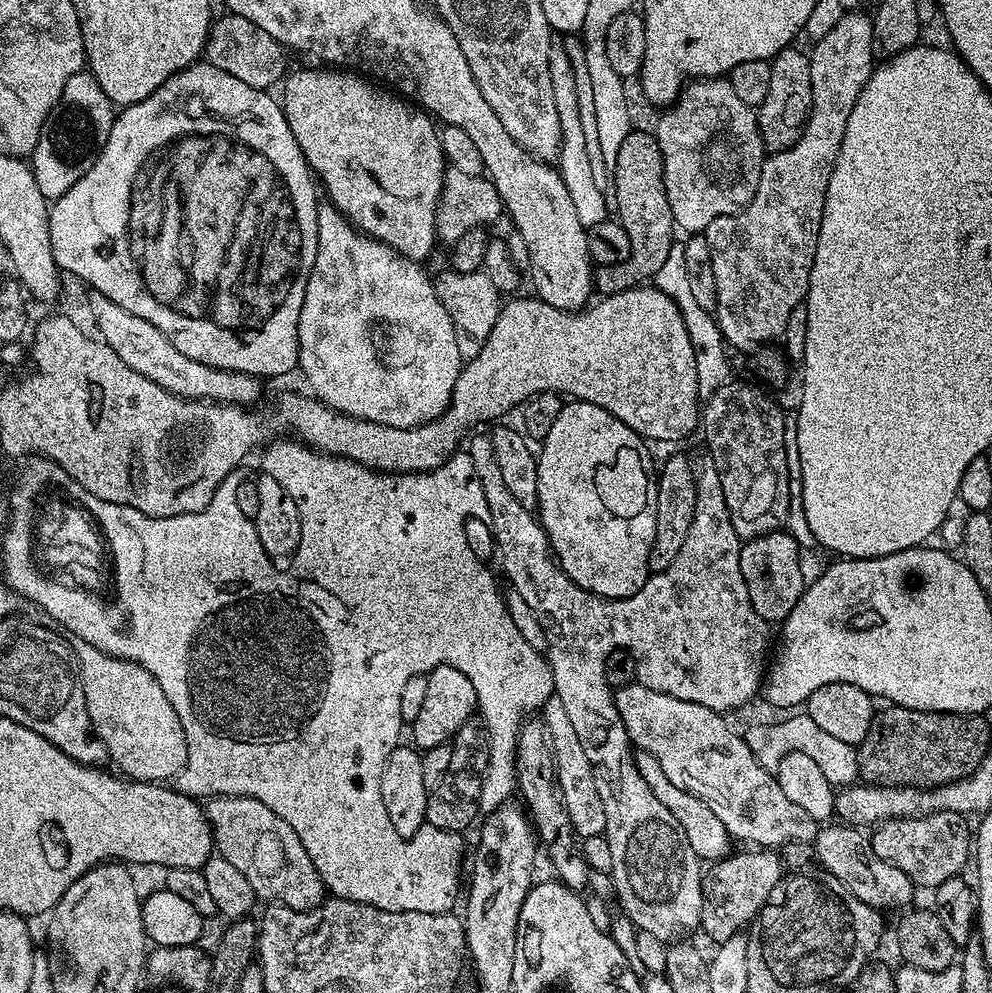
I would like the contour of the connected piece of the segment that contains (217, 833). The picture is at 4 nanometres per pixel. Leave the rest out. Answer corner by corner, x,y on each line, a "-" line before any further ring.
214,796
207,801
206,811
212,823
215,851
246,877
257,898
272,904
285,904
303,912
324,903
326,889
314,862
310,862
310,854
306,854
306,846
302,846
298,834
294,834
294,830
290,830
290,826
286,826
286,822
282,822
270,806
262,806
262,802
245,796

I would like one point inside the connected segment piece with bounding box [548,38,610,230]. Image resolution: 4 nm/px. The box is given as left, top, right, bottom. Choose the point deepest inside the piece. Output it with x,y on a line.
574,161

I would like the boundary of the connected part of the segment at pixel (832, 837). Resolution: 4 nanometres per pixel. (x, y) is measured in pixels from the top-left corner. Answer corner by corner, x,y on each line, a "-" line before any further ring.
843,822
835,823
829,823
824,826
829,826
829,828
821,827
817,831
814,841
815,863
824,867
821,869
827,875
838,878
838,882
842,882
842,886
846,886
846,890
850,890
850,894
854,894
854,898
866,902
866,906
877,910
907,909
911,905
908,903
911,902
912,891
914,891
912,879
906,874
902,874
902,870
898,870
898,866
890,866
890,862
882,862
882,858
878,858
878,854
874,854
871,839
865,833
863,836
860,833
863,831
859,827
849,826

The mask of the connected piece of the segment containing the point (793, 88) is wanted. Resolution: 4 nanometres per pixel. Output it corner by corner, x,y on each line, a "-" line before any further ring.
789,46
770,61
770,87
758,109
762,142
769,153
781,152
794,146
794,142
798,142
802,134
804,123
808,121
808,111
812,109
808,58
807,51
799,52
796,46

